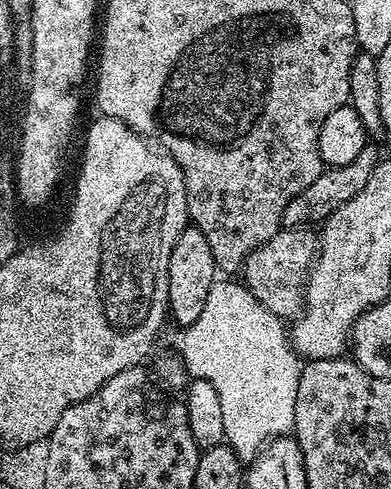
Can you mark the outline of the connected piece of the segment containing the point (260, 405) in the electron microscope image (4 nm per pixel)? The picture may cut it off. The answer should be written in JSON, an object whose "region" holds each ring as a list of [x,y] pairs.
{"region":[[[235,278],[216,279],[215,285],[205,297],[205,307],[197,322],[182,329],[183,349],[181,355],[188,377],[209,382],[221,398],[221,415],[225,422],[225,440],[240,460],[250,462],[263,445],[276,436],[288,435],[295,426],[297,406],[297,382],[299,381],[300,357],[291,346],[288,329],[284,321],[274,316],[247,288]]]}

